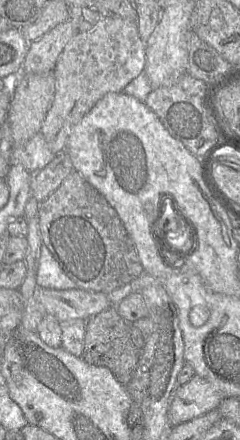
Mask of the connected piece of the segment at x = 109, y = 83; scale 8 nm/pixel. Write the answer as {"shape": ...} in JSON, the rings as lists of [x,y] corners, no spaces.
{"shape":[[[101,17],[89,31],[78,31],[68,42],[52,71],[55,77],[55,96],[48,110],[40,134],[54,154],[65,151],[73,127],[109,92],[121,92],[146,66],[146,43],[138,33],[137,20]]]}

